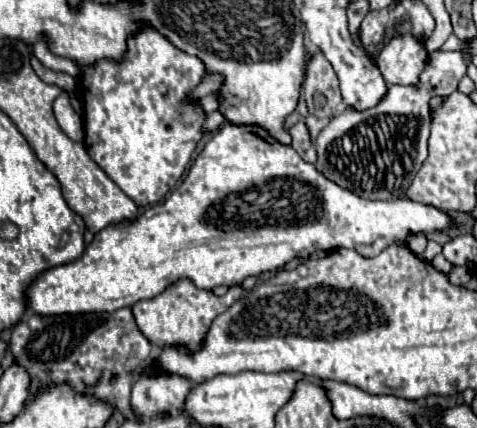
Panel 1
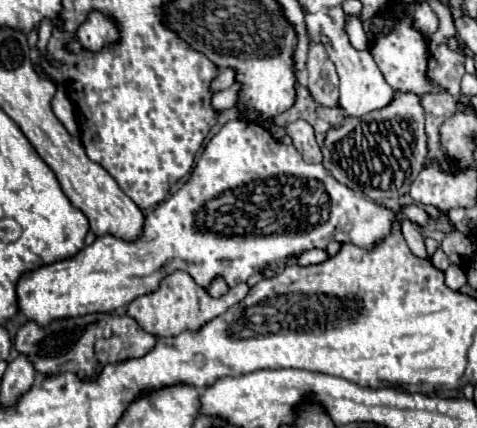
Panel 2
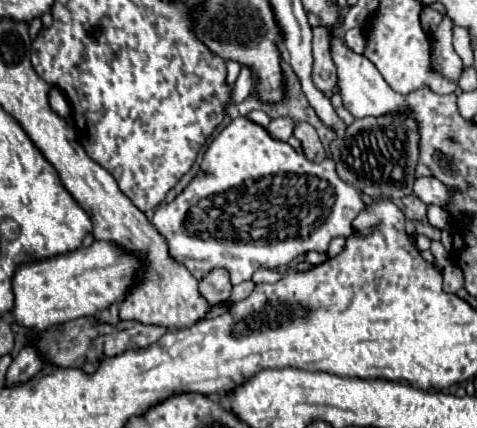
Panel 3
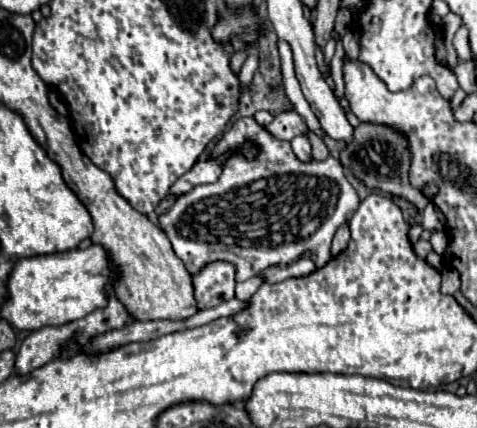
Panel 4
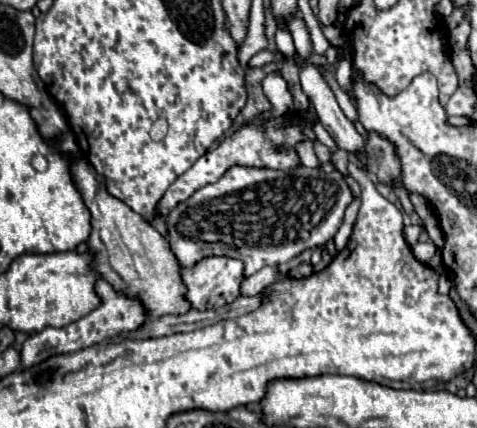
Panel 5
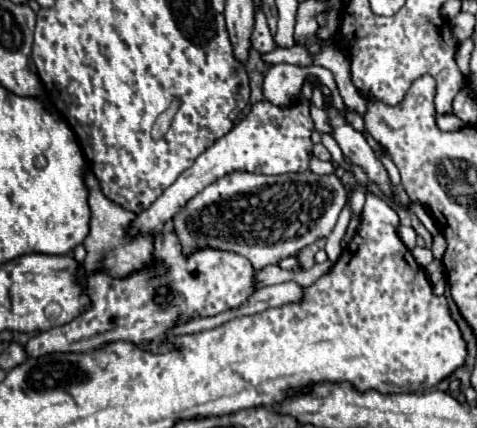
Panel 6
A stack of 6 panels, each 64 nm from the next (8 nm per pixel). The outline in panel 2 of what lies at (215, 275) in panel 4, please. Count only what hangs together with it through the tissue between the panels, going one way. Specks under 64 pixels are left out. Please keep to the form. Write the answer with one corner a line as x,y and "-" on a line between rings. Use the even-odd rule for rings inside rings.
218,276
216,280
212,280
212,284
206,288
206,292
208,292
212,298
220,298
220,296
224,296
228,290
230,290
228,284
224,284
224,280
222,280
220,276

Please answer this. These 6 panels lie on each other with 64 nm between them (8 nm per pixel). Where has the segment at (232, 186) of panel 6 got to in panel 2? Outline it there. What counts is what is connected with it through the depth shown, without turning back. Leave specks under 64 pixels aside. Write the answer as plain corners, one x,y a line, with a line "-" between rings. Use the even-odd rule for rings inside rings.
238,118
226,122
206,144
190,180
146,216
144,236
140,240
126,242
114,236
102,236
96,238
92,246
82,248
76,256
24,272
16,284
18,310
28,322
32,320
40,326
58,318
76,318
92,312
116,312
134,298
156,290
158,282
174,270
188,272
196,284
204,288
216,276
222,276
228,286
236,286
246,282
254,272
280,268
306,250
326,250
330,240
372,248
390,234
390,222
394,218
408,218
420,226
426,224
426,214
418,206
404,206
398,214
362,198
352,192
352,188
340,184
322,164
304,162
294,146
286,146
284,142
272,138
264,126

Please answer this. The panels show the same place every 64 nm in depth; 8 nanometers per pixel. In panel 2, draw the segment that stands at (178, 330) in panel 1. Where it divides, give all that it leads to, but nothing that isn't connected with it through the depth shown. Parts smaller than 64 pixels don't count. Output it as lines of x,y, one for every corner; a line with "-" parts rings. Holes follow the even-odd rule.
176,270
174,274
164,276
158,290
134,298
128,306
124,306
124,310
120,310
120,314
134,318
146,332
152,332
158,338
160,336
176,336
176,334
180,334
184,330
196,330
202,324
206,324
208,320
220,316
232,304
238,304
240,300
244,300
248,290
250,290
250,286
244,282
244,284
238,284
238,286
230,288
230,292
226,296
212,298
212,296
208,296
208,292
204,288
200,288
192,280
192,276
188,276
188,272

